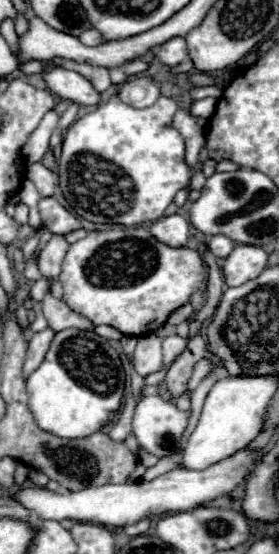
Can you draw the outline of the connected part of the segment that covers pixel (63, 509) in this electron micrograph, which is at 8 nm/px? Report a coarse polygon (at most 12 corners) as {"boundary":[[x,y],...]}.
{"boundary":[[256,453],[154,481],[54,493],[18,501],[42,519],[124,527],[190,511],[230,493]]}

